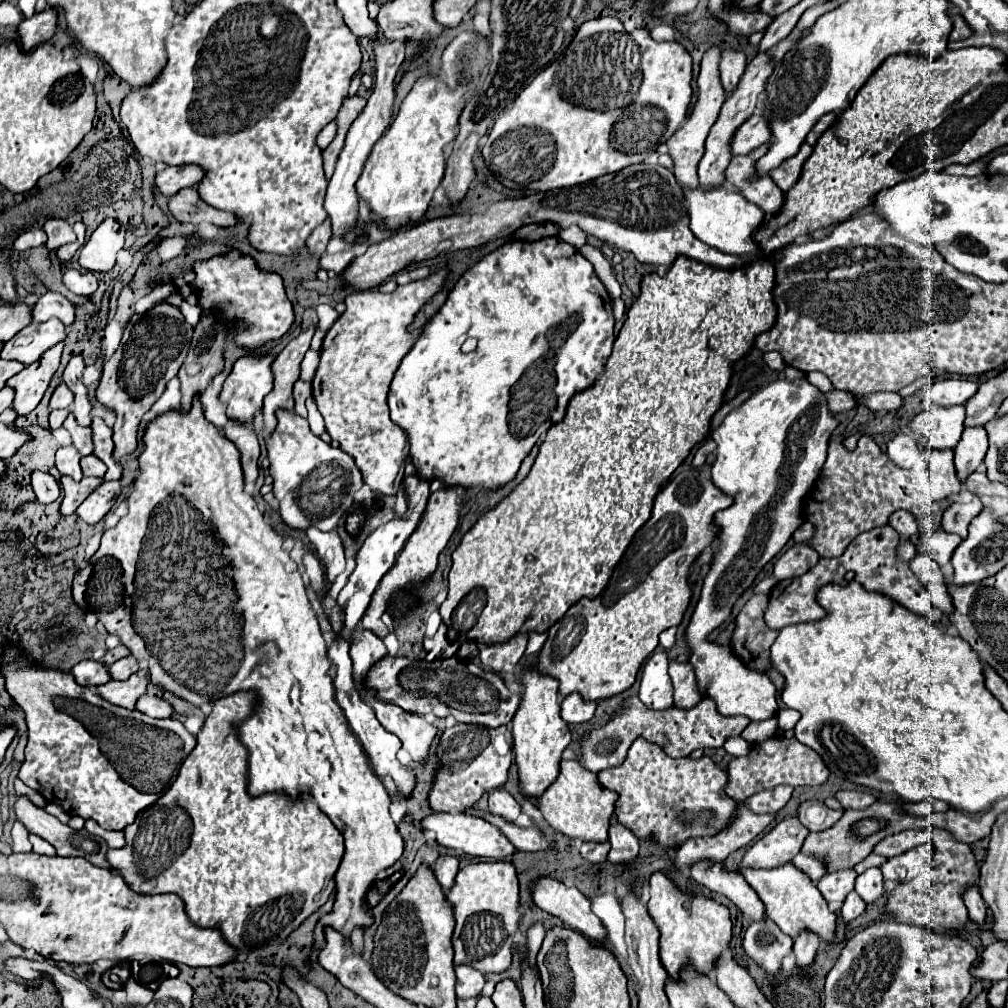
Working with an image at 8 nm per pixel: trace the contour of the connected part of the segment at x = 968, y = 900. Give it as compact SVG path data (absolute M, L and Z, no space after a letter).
M970 889L970 891L966 891L966 893L964 893L964 903L966 903L966 907L968 907L968 915L970 915L970 919L972 919L978 927L982 927L982 925L986 923L988 907L986 907L986 903L984 903L980 891L978 891L978 889Z

